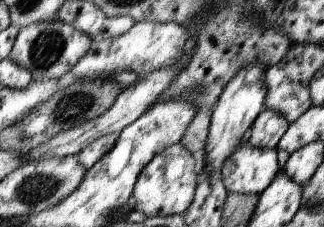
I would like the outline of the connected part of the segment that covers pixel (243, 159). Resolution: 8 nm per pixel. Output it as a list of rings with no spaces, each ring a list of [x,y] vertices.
[[[251,128],[245,132],[239,148],[221,166],[228,193],[261,195],[280,170],[277,150],[251,146],[250,136]]]

